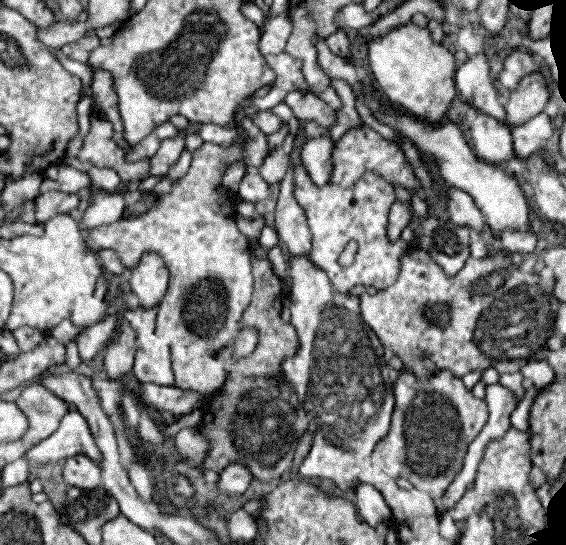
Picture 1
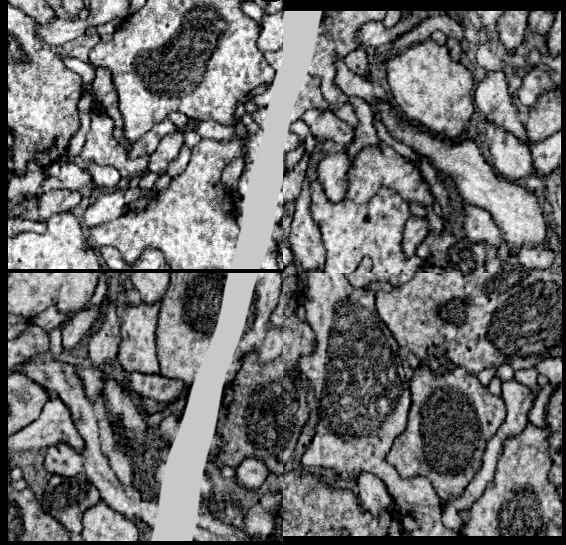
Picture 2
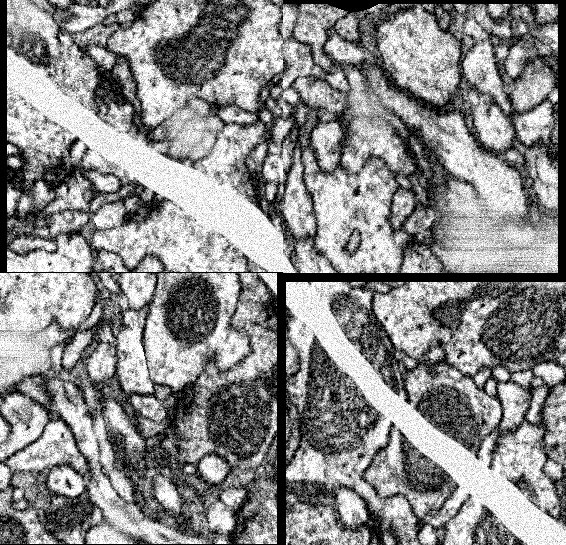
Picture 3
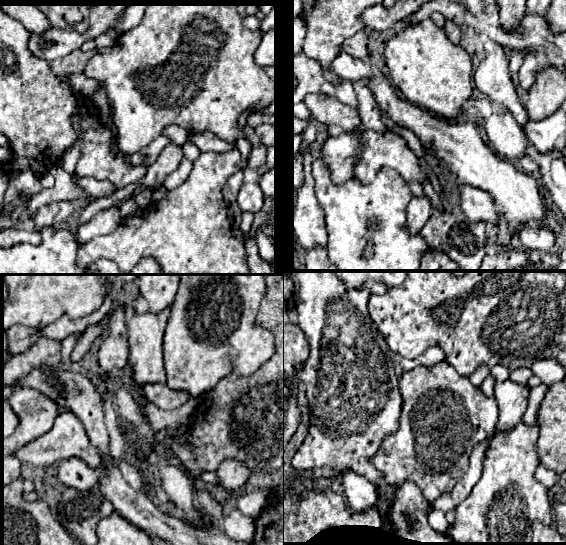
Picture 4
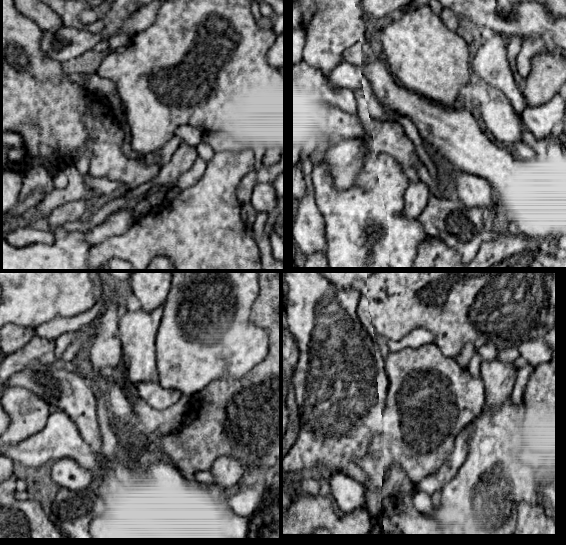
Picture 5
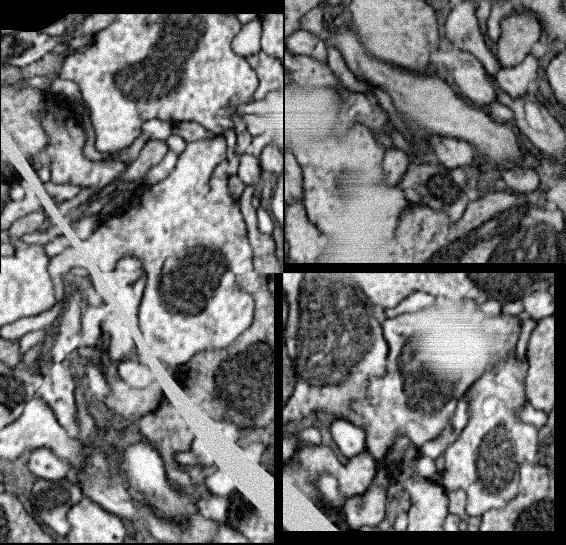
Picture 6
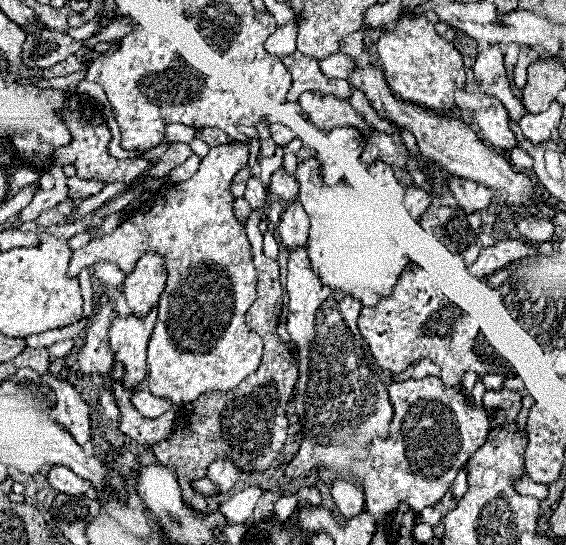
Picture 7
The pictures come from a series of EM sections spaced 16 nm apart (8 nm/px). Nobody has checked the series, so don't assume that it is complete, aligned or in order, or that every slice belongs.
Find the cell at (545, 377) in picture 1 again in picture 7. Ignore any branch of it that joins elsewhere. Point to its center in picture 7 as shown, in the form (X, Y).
(560, 363)

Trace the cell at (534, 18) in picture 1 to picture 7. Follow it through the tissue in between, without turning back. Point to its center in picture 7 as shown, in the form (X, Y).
(557, 6)

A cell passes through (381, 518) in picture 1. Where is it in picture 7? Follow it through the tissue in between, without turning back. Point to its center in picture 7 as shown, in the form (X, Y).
(350, 499)

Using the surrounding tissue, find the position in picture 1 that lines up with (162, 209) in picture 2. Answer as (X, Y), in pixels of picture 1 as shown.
(162, 212)

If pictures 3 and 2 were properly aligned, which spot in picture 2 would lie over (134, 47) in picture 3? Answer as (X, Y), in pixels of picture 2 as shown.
(115, 60)

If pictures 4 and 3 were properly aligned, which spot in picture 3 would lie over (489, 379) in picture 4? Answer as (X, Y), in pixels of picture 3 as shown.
(491, 379)

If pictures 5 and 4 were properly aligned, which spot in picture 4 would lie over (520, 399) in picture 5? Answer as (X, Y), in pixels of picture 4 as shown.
(534, 417)

